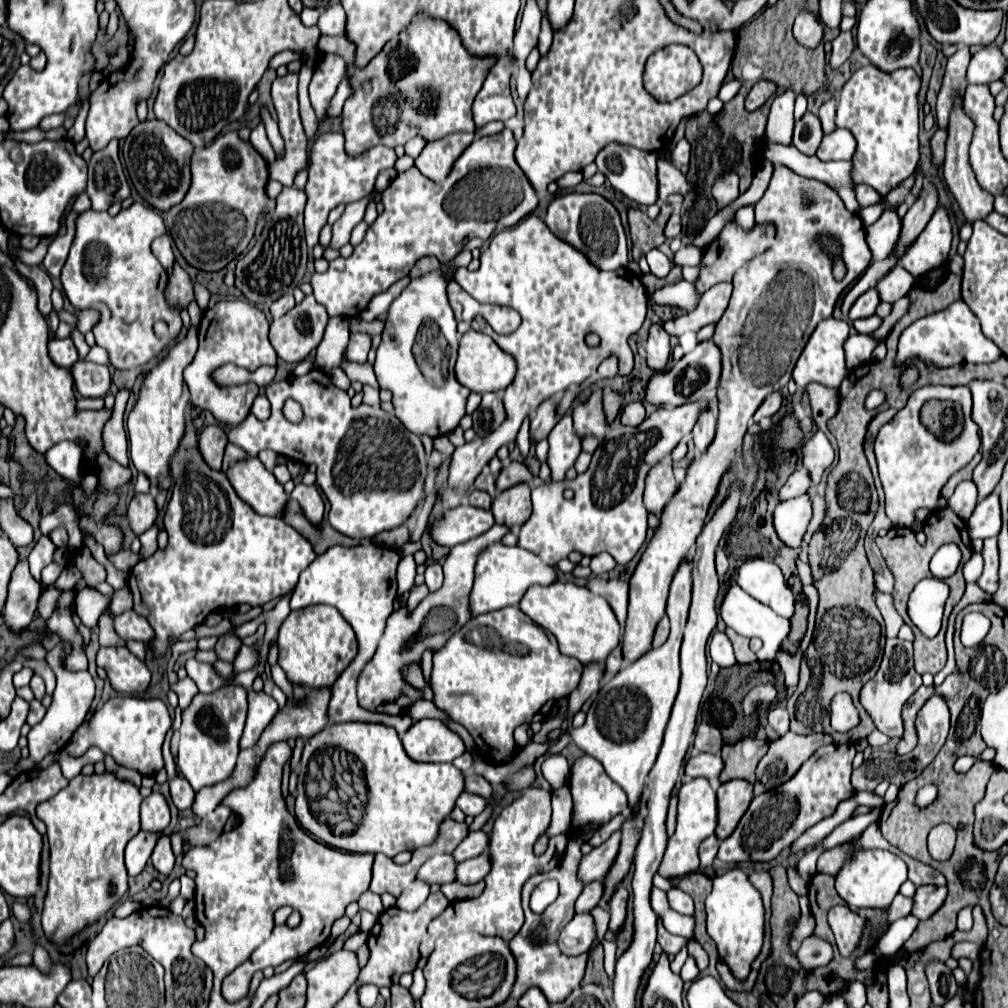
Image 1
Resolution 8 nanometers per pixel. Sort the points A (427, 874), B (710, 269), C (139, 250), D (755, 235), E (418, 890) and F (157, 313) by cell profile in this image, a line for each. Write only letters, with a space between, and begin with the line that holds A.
A
B D
C F
E

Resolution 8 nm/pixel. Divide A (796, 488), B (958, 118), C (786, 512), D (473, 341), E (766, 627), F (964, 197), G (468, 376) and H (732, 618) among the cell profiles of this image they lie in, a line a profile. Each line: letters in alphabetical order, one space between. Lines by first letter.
A
B F
C
D G
E H

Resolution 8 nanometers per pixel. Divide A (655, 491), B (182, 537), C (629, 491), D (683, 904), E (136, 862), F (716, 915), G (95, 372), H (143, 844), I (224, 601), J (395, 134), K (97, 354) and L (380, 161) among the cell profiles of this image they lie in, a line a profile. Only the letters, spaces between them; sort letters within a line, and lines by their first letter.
A
B I
C
D
E H
F
G
J
K
L

